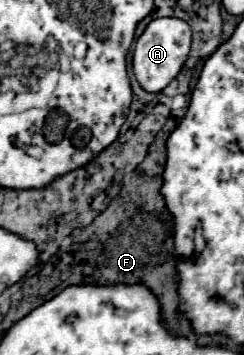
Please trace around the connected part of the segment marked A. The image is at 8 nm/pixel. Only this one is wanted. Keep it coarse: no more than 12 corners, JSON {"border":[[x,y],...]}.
{"border":[[154,19],[136,41],[138,83],[162,91],[190,51],[190,25]]}

